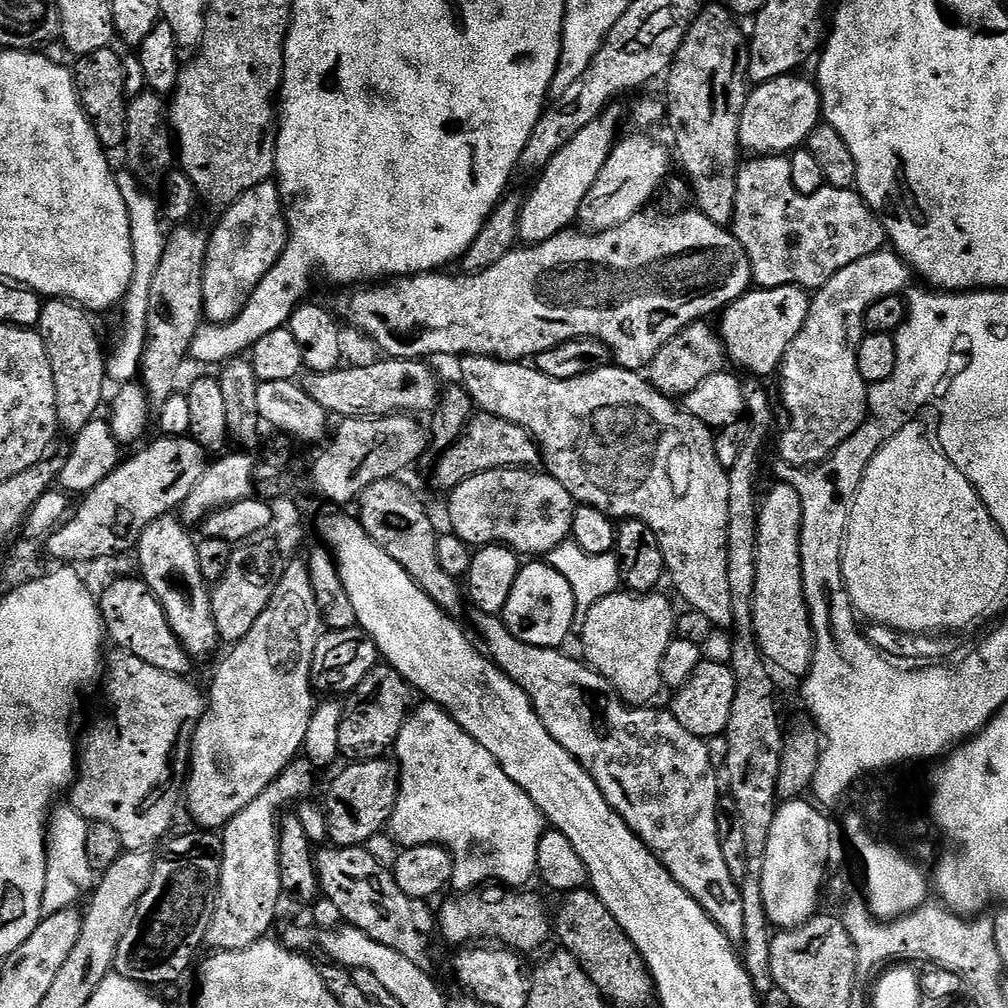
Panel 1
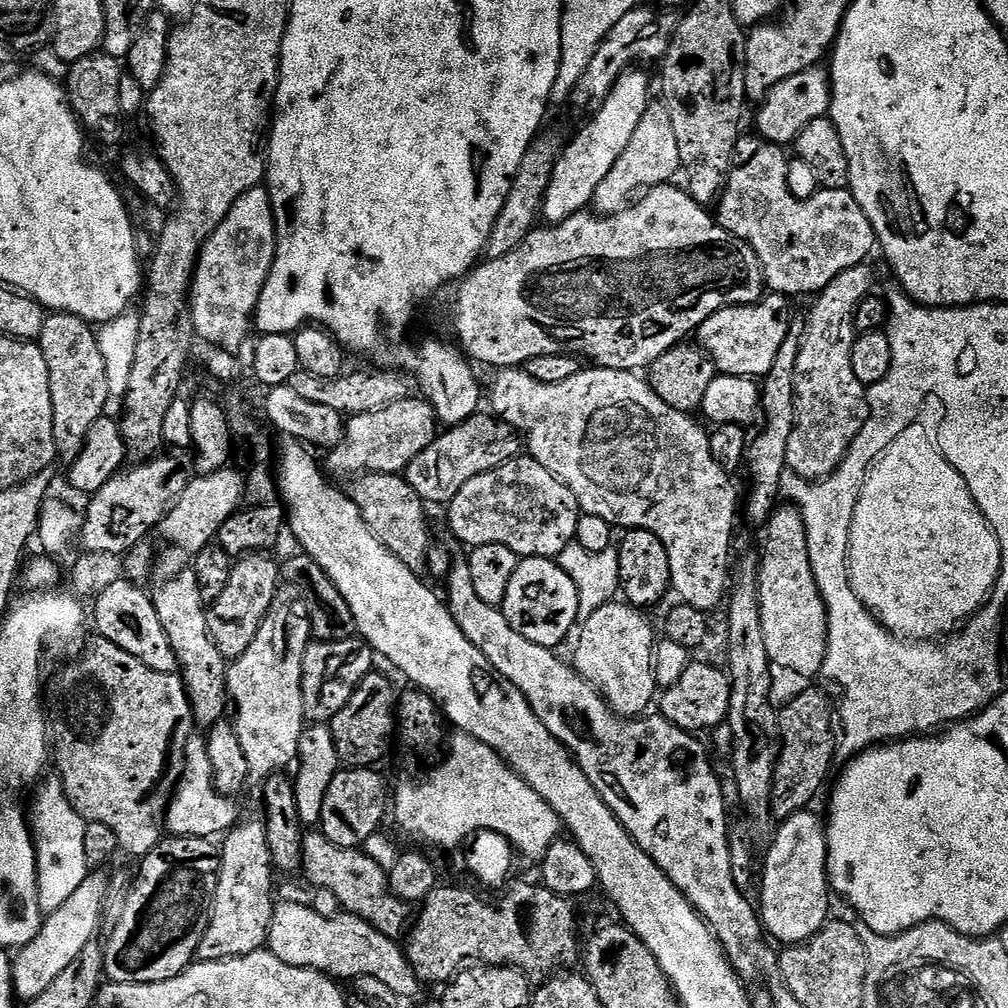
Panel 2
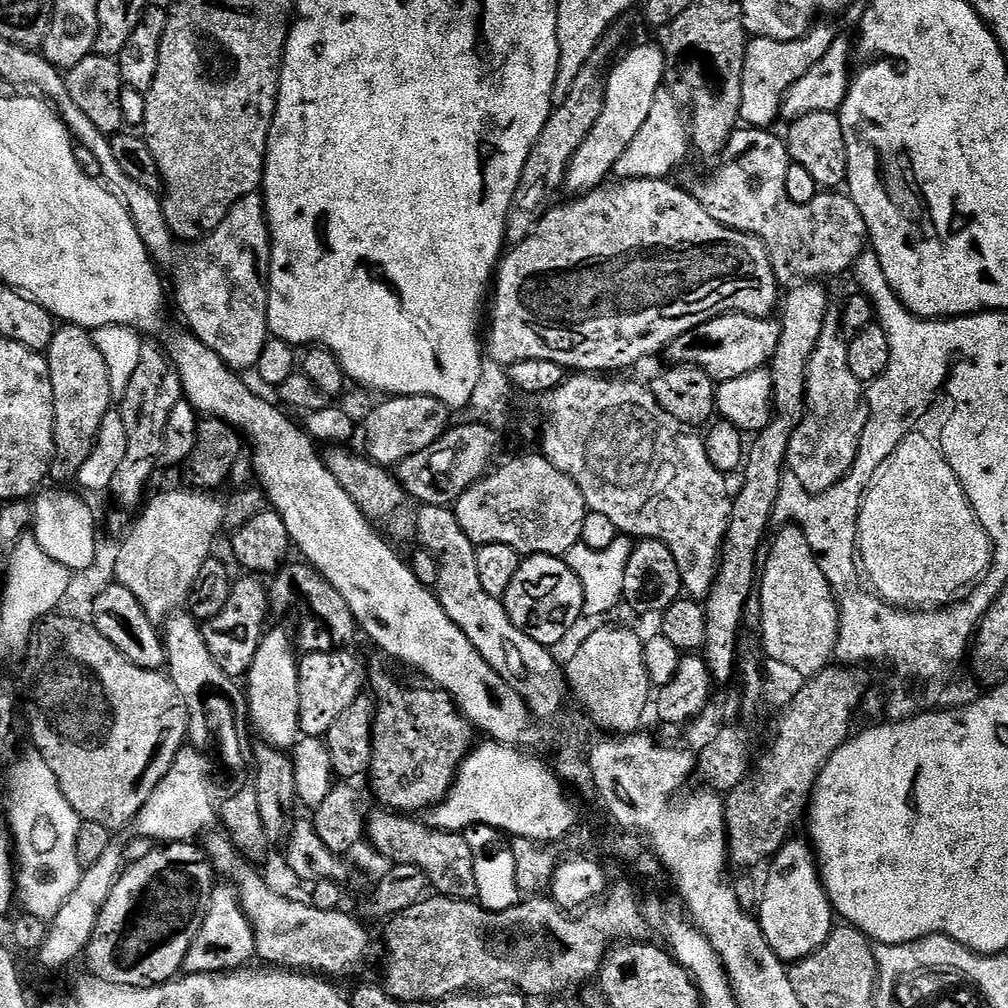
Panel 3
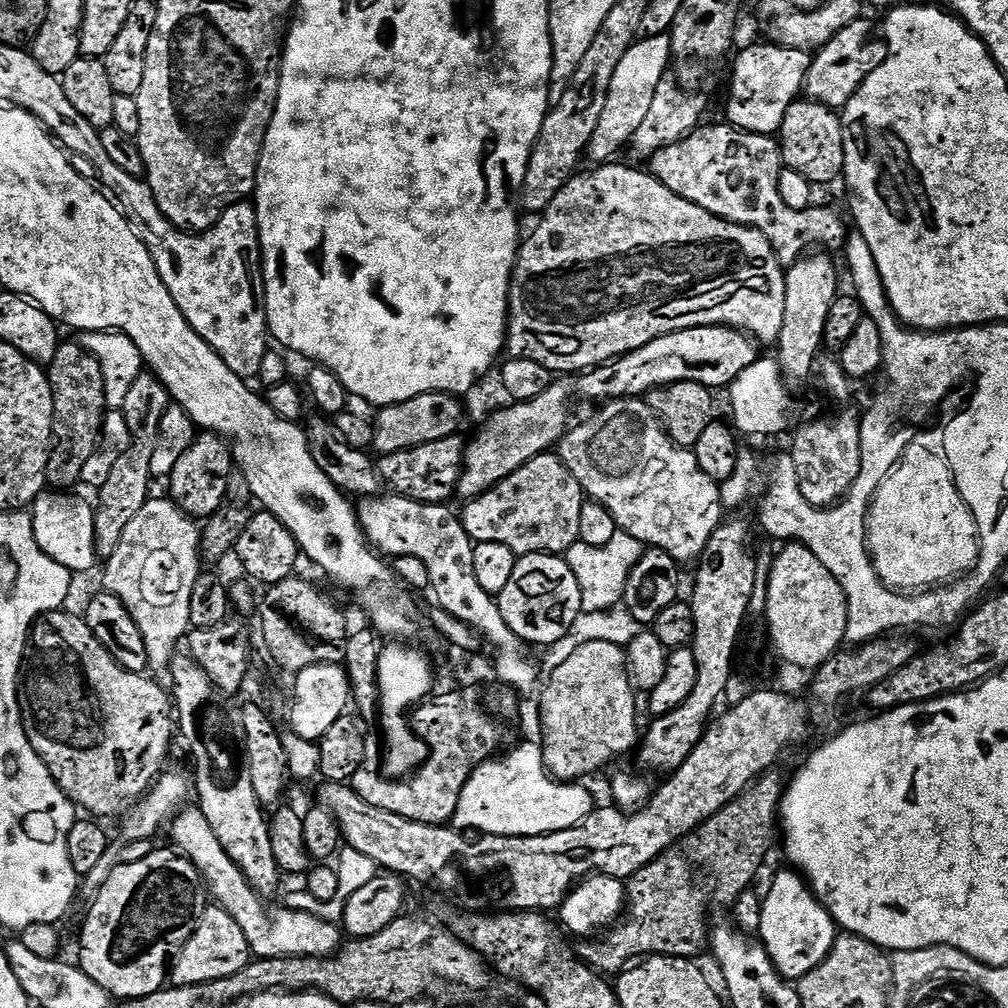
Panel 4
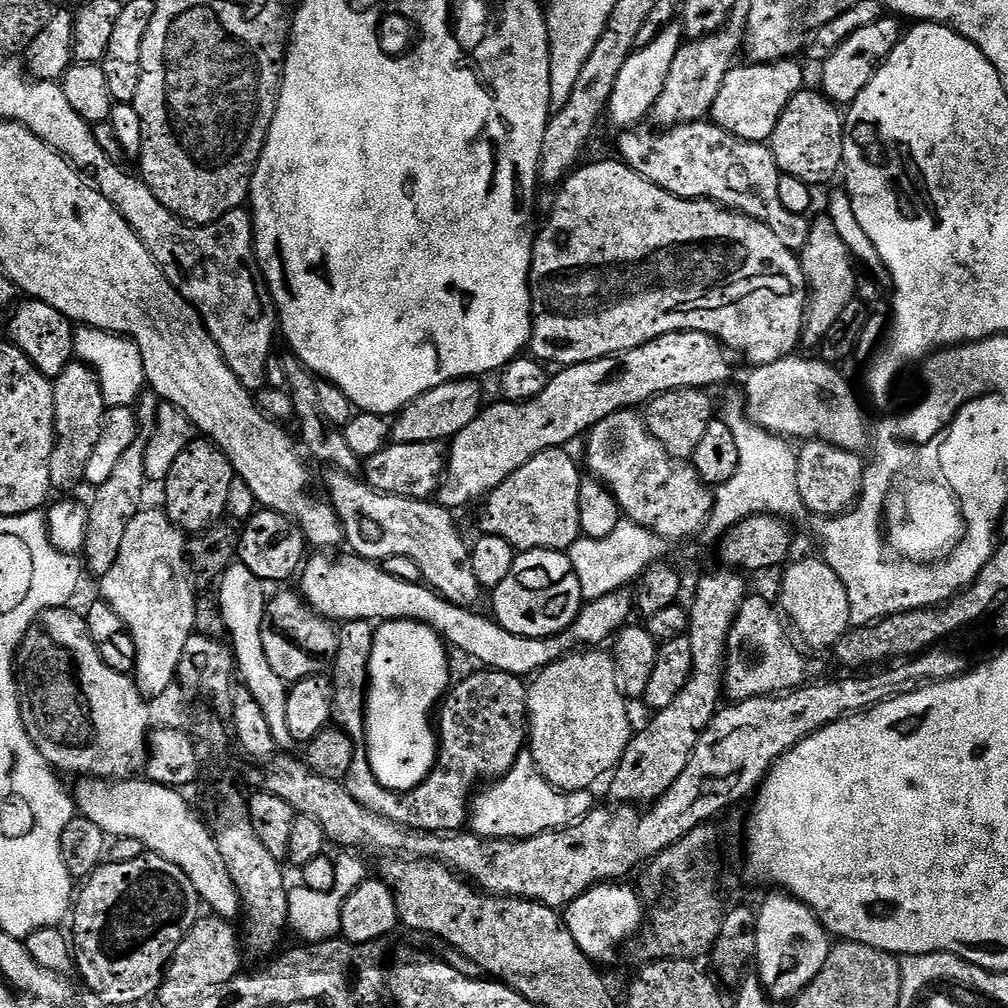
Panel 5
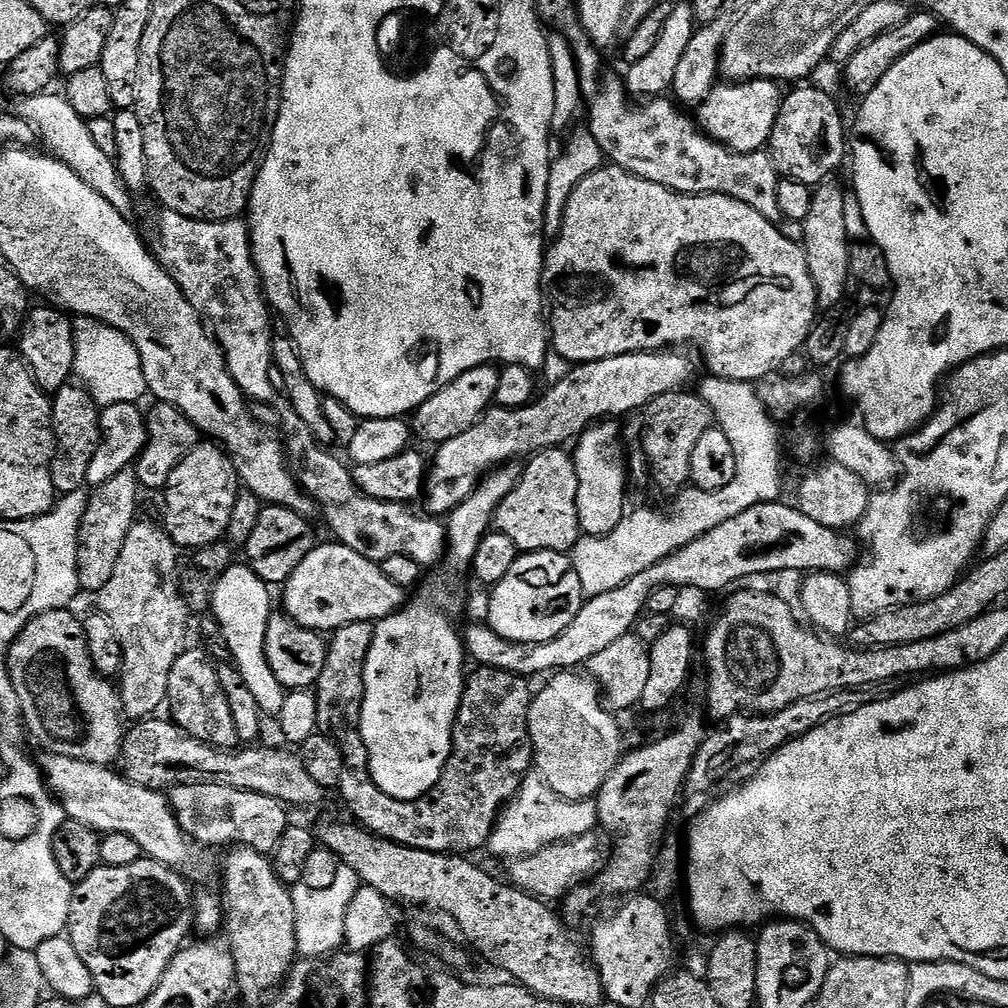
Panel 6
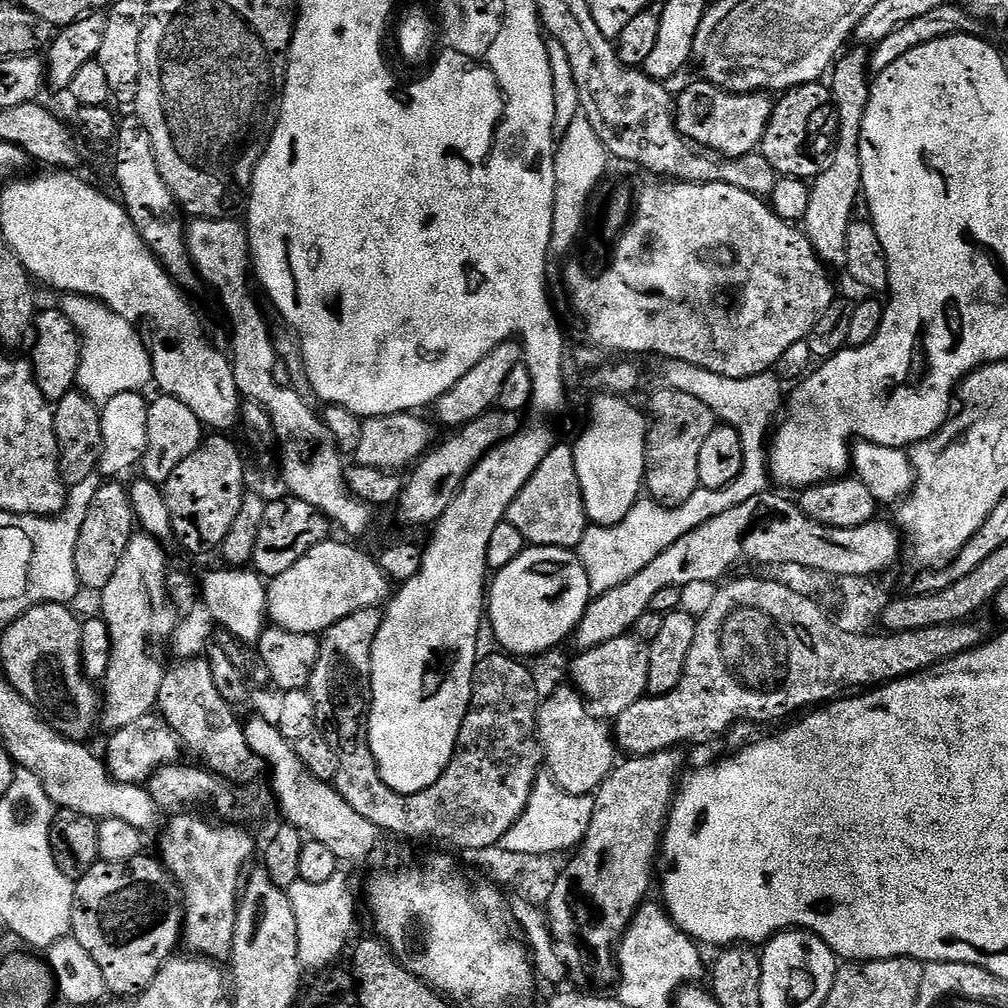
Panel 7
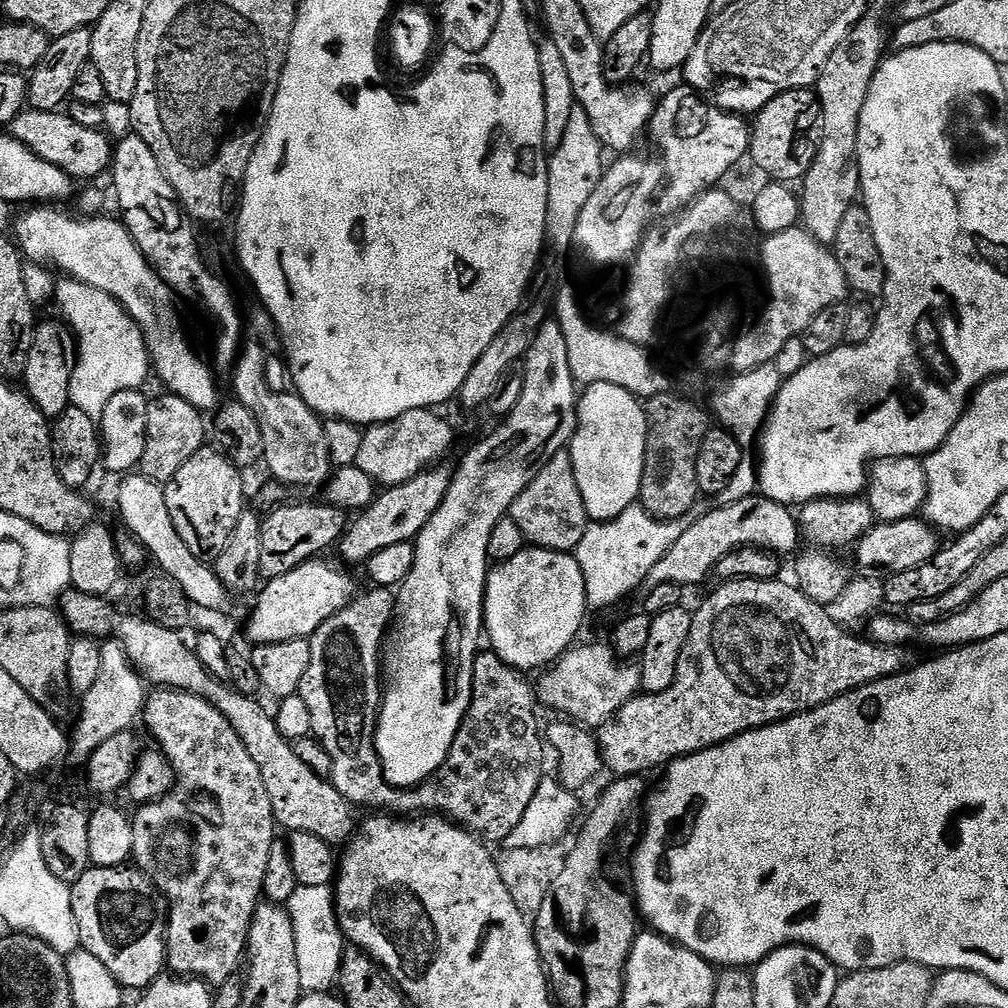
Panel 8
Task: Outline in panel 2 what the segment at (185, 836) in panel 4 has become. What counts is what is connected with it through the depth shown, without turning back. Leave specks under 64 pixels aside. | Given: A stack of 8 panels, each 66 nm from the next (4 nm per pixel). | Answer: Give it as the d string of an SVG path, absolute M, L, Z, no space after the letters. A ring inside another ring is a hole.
M284 900L275 905L272 909L272 928L268 932L267 951L273 952L282 962L290 966L299 968L309 968L315 972L322 972L326 976L331 976L337 982L355 982L359 976L369 976L378 978L378 982L386 982L394 994L398 994L405 1001L412 1000L422 991L420 979L416 977L416 971L412 968L412 963L408 961L405 949L400 948L395 939L370 926L357 916L351 916L349 912L341 911L340 915L334 918L322 918L307 903L299 904L296 900Z

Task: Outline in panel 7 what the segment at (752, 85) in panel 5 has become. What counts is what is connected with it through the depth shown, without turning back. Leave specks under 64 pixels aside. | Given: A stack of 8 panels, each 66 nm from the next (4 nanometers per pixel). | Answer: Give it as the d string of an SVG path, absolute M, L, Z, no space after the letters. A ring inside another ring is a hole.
M700 82L697 88L688 88L678 96L674 117L676 127L684 140L709 153L735 158L751 156L759 149L766 126L772 117L773 107L774 100L771 95L762 92L726 92L714 84Z

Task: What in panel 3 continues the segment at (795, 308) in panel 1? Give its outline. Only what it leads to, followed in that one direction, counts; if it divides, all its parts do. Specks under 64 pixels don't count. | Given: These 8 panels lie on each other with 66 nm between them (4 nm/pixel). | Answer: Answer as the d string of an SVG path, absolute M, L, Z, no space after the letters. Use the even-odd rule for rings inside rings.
M732 312L729 316L716 316L710 322L679 336L668 345L666 356L672 359L669 361L673 365L693 364L711 380L723 382L761 371L771 361L774 350L778 350L779 337L779 319Z

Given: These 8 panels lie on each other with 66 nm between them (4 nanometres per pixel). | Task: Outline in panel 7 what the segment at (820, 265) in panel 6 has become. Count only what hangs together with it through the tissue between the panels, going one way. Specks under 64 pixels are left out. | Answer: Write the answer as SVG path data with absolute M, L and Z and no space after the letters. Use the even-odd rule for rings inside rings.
M852 46L837 59L831 69L830 87L834 109L834 143L828 164L811 181L808 193L810 206L802 221L802 231L812 244L812 249L825 265L843 265L846 250L847 228L854 221L852 211L856 199L862 196L862 168L860 166L860 131L866 114L870 91L870 52L864 46Z

